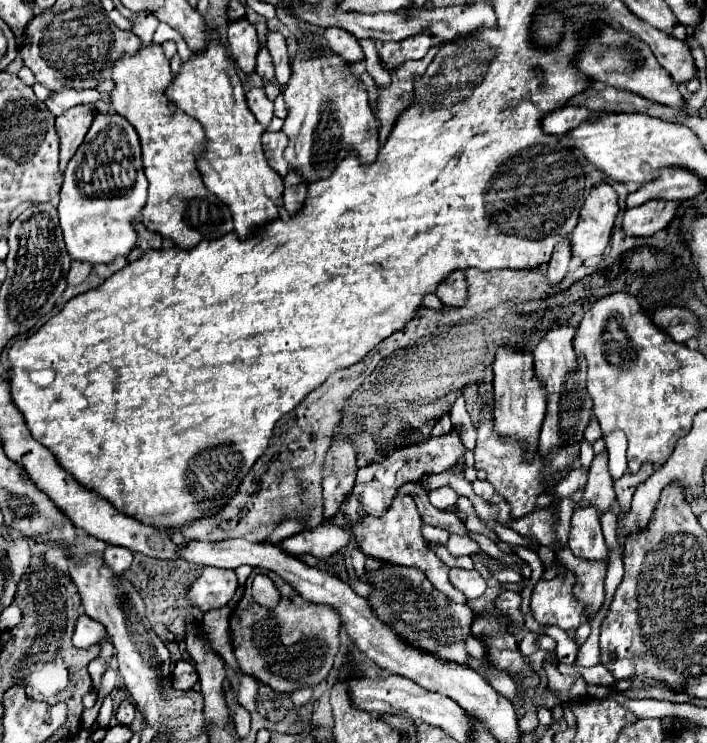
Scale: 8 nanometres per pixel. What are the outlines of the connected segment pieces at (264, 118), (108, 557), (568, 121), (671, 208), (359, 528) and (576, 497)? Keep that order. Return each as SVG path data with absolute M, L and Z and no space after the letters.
M252 88L252 90L248 90L246 98L248 98L248 106L250 106L252 114L256 116L256 120L258 120L264 128L268 128L270 122L272 122L272 118L274 118L274 102L266 98L266 94L264 94L262 88Z
M108 546L104 550L104 560L112 570L116 570L116 574L122 574L124 570L130 568L132 556L134 556L132 550L122 548L122 546Z
M566 106L548 114L542 124L548 134L568 134L568 130L574 130L576 126L580 126L580 122L586 122L588 118L596 118L596 112L584 106Z
M650 200L624 214L624 230L634 236L654 236L664 230L676 216L680 202L676 200Z
M398 494L384 516L380 516L380 518L376 518L376 516L364 516L350 530L352 530L352 536L356 538L358 546L364 550L366 556L380 558L382 562L392 562L392 564L398 564L398 566L418 568L418 570L422 570L426 574L426 578L432 582L432 586L436 590L440 590L442 594L446 594L452 602L466 604L464 594L450 584L450 568L444 562L440 562L440 558L424 542L420 526L422 526L422 518L420 518L420 514L416 510L416 502L412 500L412 496Z
M578 490L570 497L576 507L574 516L572 516L568 548L572 550L572 554L576 558L582 558L582 560L606 560L608 548L604 544L600 514L592 506L588 506L588 508L578 506L583 492L583 490Z

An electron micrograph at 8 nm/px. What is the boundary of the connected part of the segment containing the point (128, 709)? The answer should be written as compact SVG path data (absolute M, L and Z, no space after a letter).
M124 700L124 702L118 706L118 710L116 710L116 718L118 718L120 724L130 724L130 722L134 720L134 714L136 714L136 708L134 708L134 704L128 702L128 700Z

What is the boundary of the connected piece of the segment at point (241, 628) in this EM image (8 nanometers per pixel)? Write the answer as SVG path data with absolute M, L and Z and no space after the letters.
M252 578L244 586L244 596L238 602L238 606L232 612L230 618L230 636L232 636L232 646L236 660L240 664L240 670L252 678L256 678L262 684L272 686L276 692L294 692L300 688L310 688L326 680L328 672L334 666L334 658L338 654L340 646L340 614L332 610L332 606L324 604L314 604L304 600L288 582L286 582L286 598L278 602L276 608L262 608L260 604L254 602L250 594L250 584Z

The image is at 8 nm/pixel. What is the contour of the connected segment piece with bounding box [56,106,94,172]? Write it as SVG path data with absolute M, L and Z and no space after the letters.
M74 106L56 118L56 132L60 136L60 170L66 170L66 164L82 144L88 126L92 124L94 108L92 106Z

